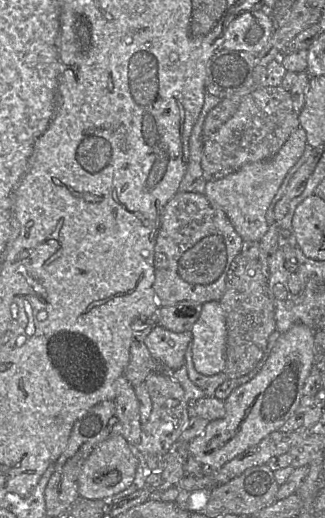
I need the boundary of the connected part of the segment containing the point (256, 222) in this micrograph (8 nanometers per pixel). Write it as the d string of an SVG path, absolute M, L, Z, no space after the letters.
M298 127L280 150L271 158L248 163L239 170L205 186L205 196L216 207L224 211L243 241L259 241L269 229L266 213L289 170L303 155L307 145L305 131Z

